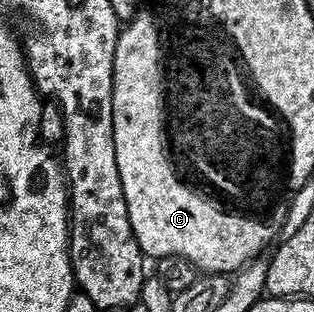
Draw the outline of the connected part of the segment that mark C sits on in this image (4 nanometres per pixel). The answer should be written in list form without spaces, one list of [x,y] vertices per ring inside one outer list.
[[[132,18],[119,31],[117,48],[113,56],[113,144],[117,152],[117,172],[121,172],[121,188],[125,192],[125,204],[129,208],[129,224],[133,224],[133,236],[137,236],[137,244],[142,248],[144,255],[148,259],[158,260],[165,256],[181,256],[188,258],[194,264],[196,271],[209,274],[230,275],[232,272],[240,270],[245,263],[252,258],[258,258],[264,253],[263,249],[271,242],[271,237],[277,234],[277,228],[282,227],[286,209],[281,209],[271,217],[270,220],[260,220],[249,218],[246,214],[233,214],[229,210],[223,210],[215,205],[208,196],[197,196],[197,192],[184,179],[178,178],[167,166],[167,158],[163,158],[163,130],[159,130],[159,54],[155,54],[155,26],[151,26],[151,18]]]

